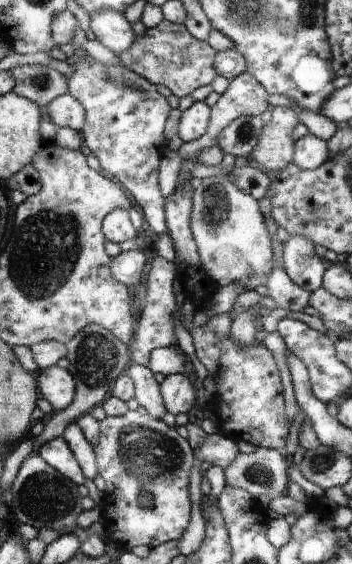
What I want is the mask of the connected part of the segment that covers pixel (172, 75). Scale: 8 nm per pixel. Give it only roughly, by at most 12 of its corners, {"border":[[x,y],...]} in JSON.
{"border":[[165,18],[116,56],[177,98],[210,85],[216,50]]}

